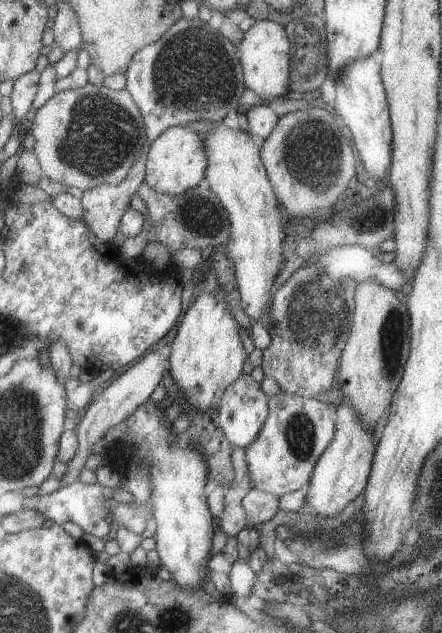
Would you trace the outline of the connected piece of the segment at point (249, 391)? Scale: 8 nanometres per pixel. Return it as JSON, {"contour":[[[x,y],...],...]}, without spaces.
{"contour":[[[241,374],[234,383],[224,389],[217,411],[219,427],[231,446],[246,449],[259,435],[268,417],[267,397],[262,392],[261,385],[253,381],[249,374]]]}

